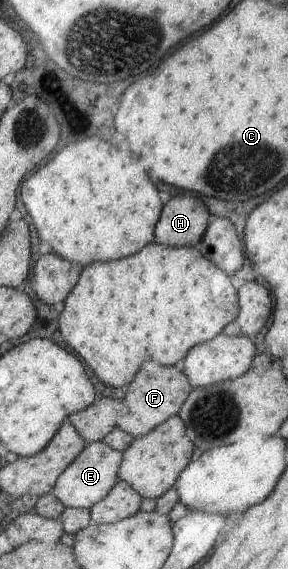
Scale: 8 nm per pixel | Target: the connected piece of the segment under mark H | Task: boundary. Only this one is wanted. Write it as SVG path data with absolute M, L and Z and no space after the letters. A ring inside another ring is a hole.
M197 196L171 197L154 226L154 242L168 247L195 247L202 240L209 215Z

